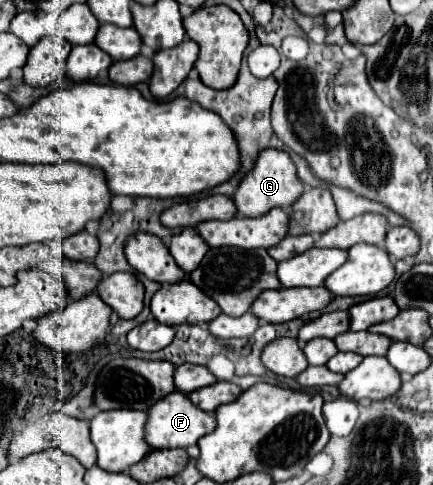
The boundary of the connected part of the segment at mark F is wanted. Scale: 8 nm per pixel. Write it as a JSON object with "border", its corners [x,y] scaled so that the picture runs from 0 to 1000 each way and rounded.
{"border":[[[402,806],[397,814],[370,823],[370,831],[342,843],[337,909],[351,926],[430,926],[439,918],[453,918],[462,901],[490,893],[490,885],[499,885],[494,856],[467,847],[430,814]]]}

